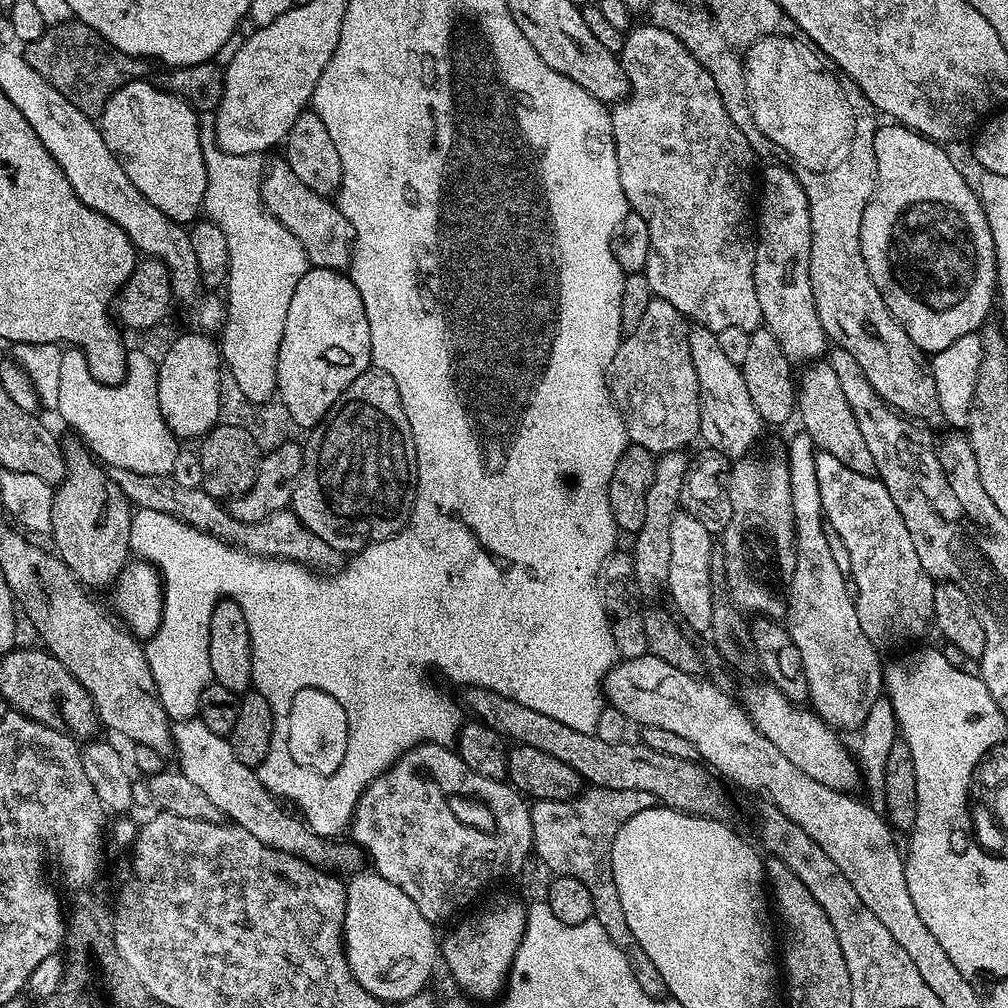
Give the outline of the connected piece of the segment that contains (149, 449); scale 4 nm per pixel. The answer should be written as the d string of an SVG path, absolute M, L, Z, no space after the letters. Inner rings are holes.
M75 346L62 351L62 367L58 377L58 406L55 411L79 437L85 448L96 457L101 465L109 469L134 470L134 474L169 475L176 464L176 452L172 449L174 435L163 420L158 404L157 361L144 352L128 352L128 372L120 384L100 384L92 379L86 366L84 353Z

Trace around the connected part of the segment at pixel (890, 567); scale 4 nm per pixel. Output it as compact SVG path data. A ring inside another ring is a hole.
M829 452L817 453L816 473L825 521L843 539L850 556L851 577L860 591L856 609L863 634L878 650L920 637L934 620L936 582L923 569L906 522L885 484L879 477L855 473Z

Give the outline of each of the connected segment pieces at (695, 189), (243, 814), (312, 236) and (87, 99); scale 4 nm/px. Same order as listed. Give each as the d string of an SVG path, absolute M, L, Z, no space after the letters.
M645 22L641 28L633 27L624 37L624 49L618 53L618 59L620 69L623 70L628 79L628 95L611 109L612 133L618 158L618 178L622 182L622 190L628 199L629 209L638 213L642 218L646 218L646 226L650 230L649 252L652 253L652 260L656 260L656 264L652 264L650 284L656 284L656 288L660 288L660 292L664 292L664 298L668 296L666 302L670 302L670 305L674 306L675 310L678 310L693 325L708 328L715 333L726 330L729 326L738 326L738 330L752 333L762 324L758 294L754 286L754 266L728 268L728 272L724 272L724 260L751 260L754 262L754 254L756 253L754 247L754 208L750 200L748 204L748 195L751 192L753 195L754 192L754 176L752 180L754 153L750 142L746 138L746 134L742 134L742 130L738 130L738 126L730 118L712 75L702 67L698 58L694 58L694 54L690 54L690 50L686 50L686 46L682 46L682 42L678 42L678 38L674 38L674 34L670 34L670 30L662 30L657 24L651 22Z
M193 718L173 723L172 742L174 757L176 756L177 762L180 763L177 764L178 771L190 778L190 782L194 782L194 786L198 786L202 794L206 794L206 798L210 798L210 802L214 802L214 806L222 810L225 818L242 826L242 830L250 830L250 834L254 834L258 842L274 850L294 854L318 868L335 870L340 874L355 873L361 867L359 864L365 863L365 853L355 844L336 844L340 842L310 831L299 815L293 814L277 797L268 793L253 769L238 762L231 743L225 737L214 734L214 730L209 730L206 722Z
M287 162L272 164L264 181L259 181L260 197L264 208L276 217L276 220L302 246L308 255L308 262L314 268L329 268L335 272L347 269L352 259L354 237L350 222L340 213L339 207L331 199L320 194L314 194L310 186L305 186L296 175L290 170Z
M75 18L67 20L65 24L53 24L45 27L44 33L37 41L25 43L22 54L62 98L69 100L75 108L82 110L82 114L93 118L99 117L104 111L106 102L122 86L132 80L141 79L145 75L146 67L143 59L127 56L122 50L110 46L98 30L86 26Z

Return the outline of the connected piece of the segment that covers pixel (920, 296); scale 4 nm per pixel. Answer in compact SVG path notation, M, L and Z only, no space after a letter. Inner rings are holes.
M899 122L884 123L877 127L874 134L876 188L872 192L872 201L868 203L862 214L860 253L866 262L866 270L874 282L874 286L878 286L878 294L882 294L882 302L886 302L890 314L900 323L902 330L906 330L906 334L910 334L910 342L914 342L914 346L918 346L926 354L931 354L938 350L946 350L946 346L950 346L950 342L958 342L958 338L962 338L966 334L979 333L985 327L984 319L994 312L994 301L998 296L994 238L990 234L990 222L986 218L984 208L980 205L979 198L976 197L976 189L972 187L969 177L954 170L954 162L948 157L947 151L937 141L927 140L925 136L911 132Z

